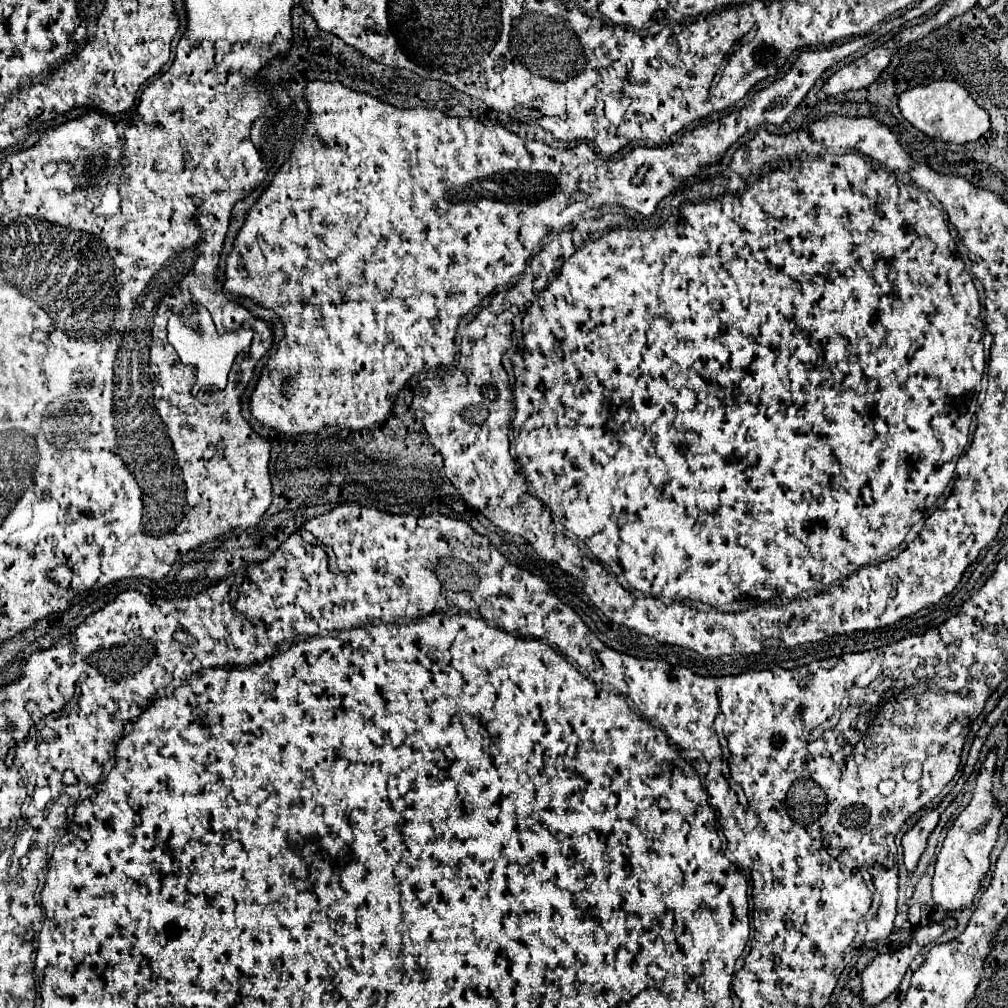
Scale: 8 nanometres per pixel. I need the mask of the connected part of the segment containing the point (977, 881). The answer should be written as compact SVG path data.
M991 747L989 755L979 771L973 799L967 805L967 809L957 815L953 827L947 831L945 843L937 857L935 875L933 875L933 899L945 911L957 911L961 907L971 905L973 897L977 895L977 891L981 887L983 877L989 871L989 853L997 841L997 831L999 831L999 825L1003 819L1001 807L991 793L995 763L997 763L997 753L995 753L995 747Z

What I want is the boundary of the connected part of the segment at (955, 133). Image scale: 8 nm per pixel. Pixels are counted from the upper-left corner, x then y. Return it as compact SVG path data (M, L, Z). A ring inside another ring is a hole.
M933 81L931 85L925 85L925 87L907 89L899 97L899 109L913 127L917 127L919 131L923 131L929 137L943 135L945 143L961 145L961 143L977 141L991 127L989 113L985 109L981 109L973 101L973 97L967 93L967 89L955 81Z

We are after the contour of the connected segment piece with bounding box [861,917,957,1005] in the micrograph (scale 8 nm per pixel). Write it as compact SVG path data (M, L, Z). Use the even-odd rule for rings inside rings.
M947 917L941 923L931 923L931 925L923 927L923 929L927 929L921 933L923 937L919 941L911 941L909 945L901 947L899 951L875 955L861 973L865 1005L877 1005L885 997L889 997L893 991L897 991L897 987L899 987L905 971L909 969L911 961L915 959L915 955L923 949L925 943L929 943L931 939L945 933L949 929L949 925L957 925L953 917Z

